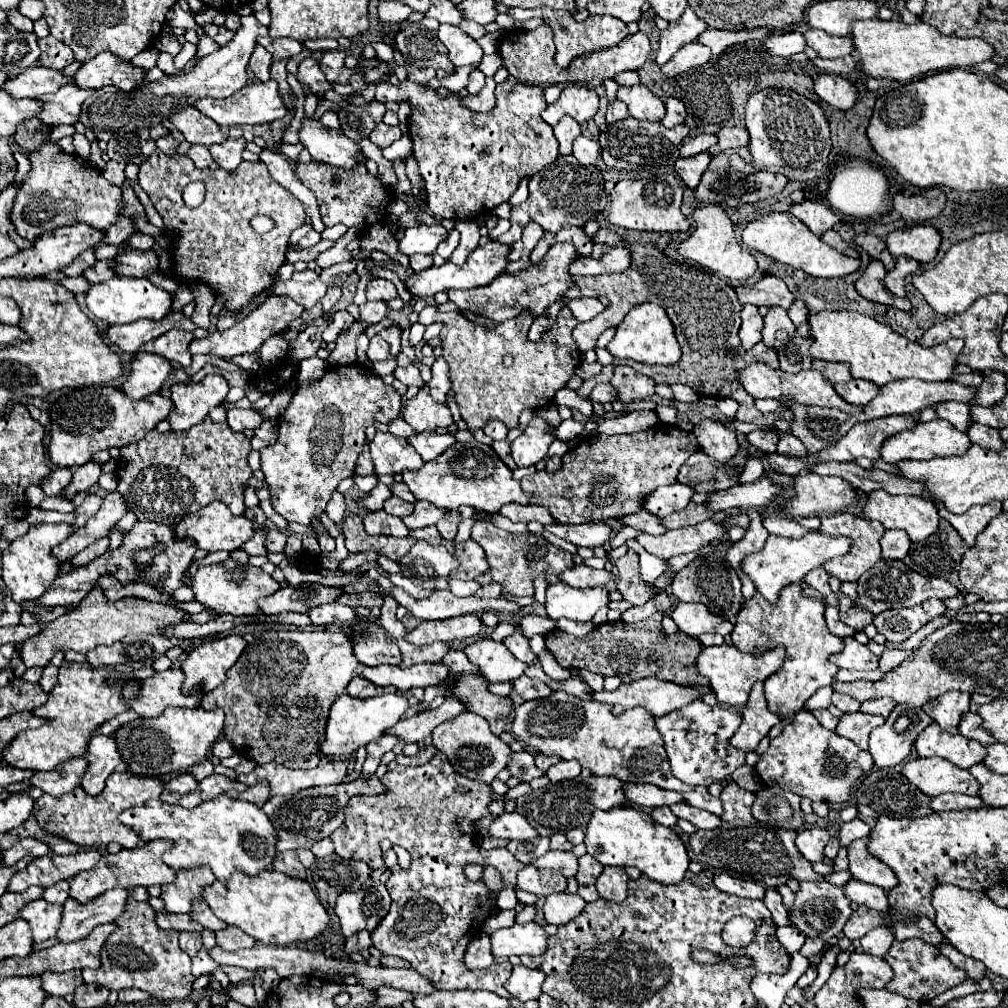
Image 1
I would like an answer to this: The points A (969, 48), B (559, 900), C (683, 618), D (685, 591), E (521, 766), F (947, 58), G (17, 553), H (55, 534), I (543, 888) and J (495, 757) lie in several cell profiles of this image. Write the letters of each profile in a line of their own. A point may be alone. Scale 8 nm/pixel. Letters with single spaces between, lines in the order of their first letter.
A F
B
C
D
E
G H
I
J

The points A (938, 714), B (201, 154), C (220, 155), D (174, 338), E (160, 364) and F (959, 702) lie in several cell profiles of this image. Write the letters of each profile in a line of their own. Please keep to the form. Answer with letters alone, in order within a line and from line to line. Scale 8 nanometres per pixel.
A F
B
C
D
E

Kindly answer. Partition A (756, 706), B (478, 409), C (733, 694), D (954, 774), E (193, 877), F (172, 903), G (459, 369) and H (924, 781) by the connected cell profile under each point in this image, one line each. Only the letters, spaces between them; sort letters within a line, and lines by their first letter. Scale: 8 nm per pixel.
A
B G
C
D H
E F

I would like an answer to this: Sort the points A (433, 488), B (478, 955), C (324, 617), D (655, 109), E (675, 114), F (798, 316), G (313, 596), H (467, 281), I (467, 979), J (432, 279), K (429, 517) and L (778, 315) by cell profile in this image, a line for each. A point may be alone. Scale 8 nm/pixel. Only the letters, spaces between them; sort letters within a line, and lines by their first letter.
A
B
C
D
E
F
G
H J
I
K
L

